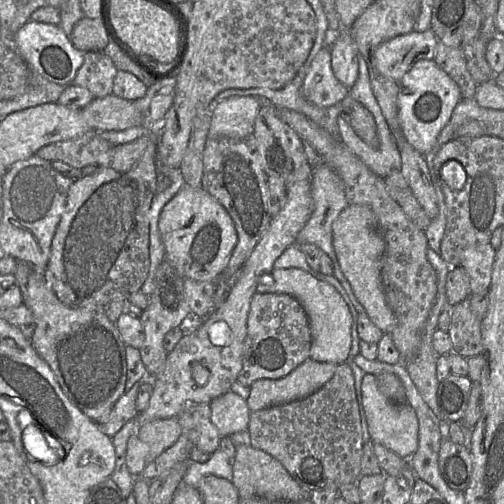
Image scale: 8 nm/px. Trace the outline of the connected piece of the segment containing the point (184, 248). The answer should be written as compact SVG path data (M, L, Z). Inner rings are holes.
M187 184L183 185L183 187L177 192L177 194L164 206L159 218L159 231L165 248L165 258L175 267L177 272L184 279L189 278L196 281L216 281L225 270L232 251L237 243L237 232L231 217L229 216L225 208L201 186L194 188Z

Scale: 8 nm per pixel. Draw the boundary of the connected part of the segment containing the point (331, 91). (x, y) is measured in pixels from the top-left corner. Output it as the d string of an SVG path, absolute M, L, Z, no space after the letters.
M328 44L324 45L311 62L310 69L303 83L303 96L307 101L320 107L328 107L342 101L348 94L348 88L335 77L331 68L331 52Z

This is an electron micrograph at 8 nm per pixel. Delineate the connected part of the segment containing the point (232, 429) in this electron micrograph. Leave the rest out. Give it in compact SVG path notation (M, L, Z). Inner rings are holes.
M227 391L214 398L210 403L211 421L221 436L230 436L248 431L251 411L247 401L238 394Z

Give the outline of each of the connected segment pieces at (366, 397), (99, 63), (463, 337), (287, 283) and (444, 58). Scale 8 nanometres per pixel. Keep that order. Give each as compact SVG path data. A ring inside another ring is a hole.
M365 373L361 383L361 396L372 441L382 444L404 459L409 459L418 448L418 419L409 403L396 404L378 389L376 375Z
M88 52L71 84L88 89L95 98L112 94L113 82L118 70L103 52Z
M467 300L450 305L450 316L452 351L464 358L483 353L481 319L470 310Z
M273 268L256 287L258 293L288 294L296 298L305 310L311 331L310 358L317 362L341 364L350 358L351 313L336 289L299 268Z
M438 41L434 61L459 86L463 99L474 98L477 84L467 68L467 61L462 48L447 46Z

